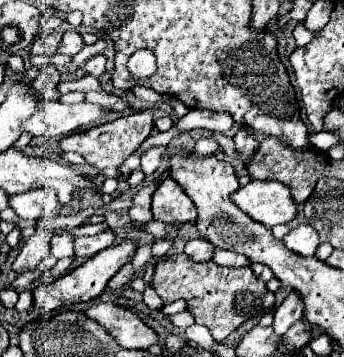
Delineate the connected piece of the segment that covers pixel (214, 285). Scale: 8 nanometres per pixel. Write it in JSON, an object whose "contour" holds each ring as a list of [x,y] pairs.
{"contour":[[[173,255],[167,261],[159,261],[155,265],[153,287],[163,303],[185,299],[195,323],[205,325],[215,341],[223,341],[247,319],[275,307],[275,295],[267,289],[265,281],[253,275],[249,267],[219,267],[211,261],[197,263],[187,255]]]}

